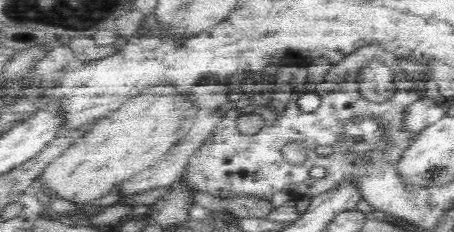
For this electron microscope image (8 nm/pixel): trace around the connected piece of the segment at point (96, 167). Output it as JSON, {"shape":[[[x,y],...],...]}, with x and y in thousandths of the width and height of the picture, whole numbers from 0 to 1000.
{"shape":[[[379,366],[322,375],[308,409],[280,427],[260,478],[238,487],[233,513],[222,513],[207,547],[200,547],[198,565],[170,599],[152,642],[137,659],[134,677],[115,690],[90,746],[86,784],[93,789],[97,819],[104,806],[112,810],[130,849],[174,879],[231,845],[233,823],[242,823],[256,789],[330,720],[348,681],[370,659],[432,530],[432,500],[441,474],[443,466],[425,418],[419,427],[414,409],[401,409]]]}

